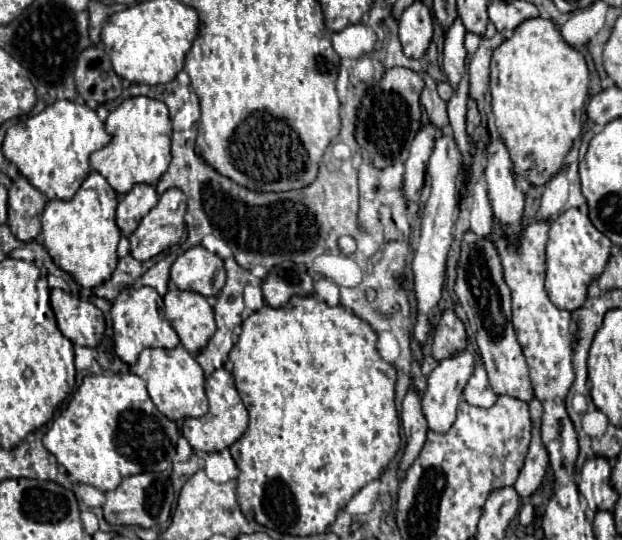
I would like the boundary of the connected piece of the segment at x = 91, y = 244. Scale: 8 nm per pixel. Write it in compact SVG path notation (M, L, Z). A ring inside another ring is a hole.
M90 172L72 200L50 200L42 212L44 246L54 264L68 272L82 288L96 288L104 284L116 270L116 246L120 230L116 226L118 196L98 172Z

